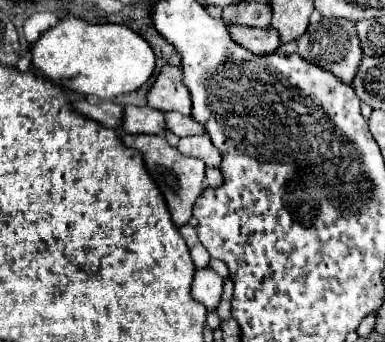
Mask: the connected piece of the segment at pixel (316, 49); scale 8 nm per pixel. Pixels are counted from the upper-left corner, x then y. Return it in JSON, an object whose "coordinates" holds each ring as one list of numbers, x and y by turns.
{"coordinates":[[322,18,318,24,310,24,308,30,292,42,286,42,280,46,282,54,300,54,306,60,312,60,314,64,320,64,320,68,328,68,332,74,340,76,346,84,352,82,352,76,356,74,356,68,360,64,362,52,360,52,360,40,356,36,354,22,350,20,338,20,338,18]]}

